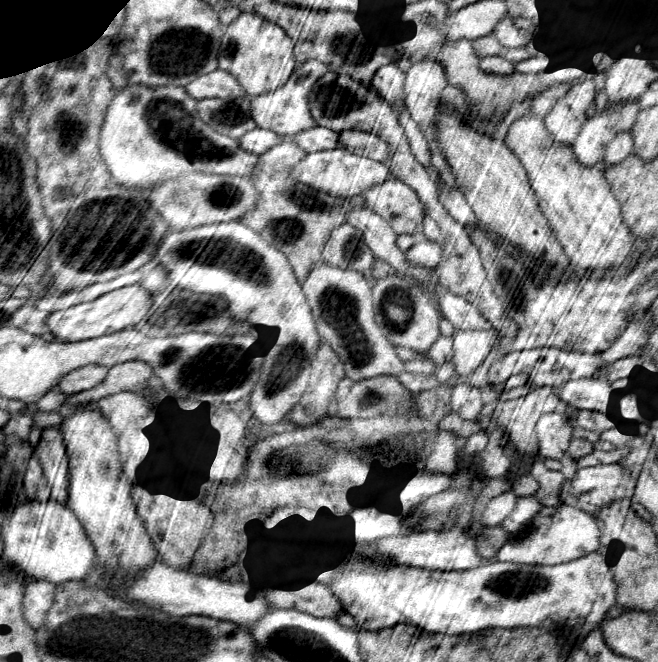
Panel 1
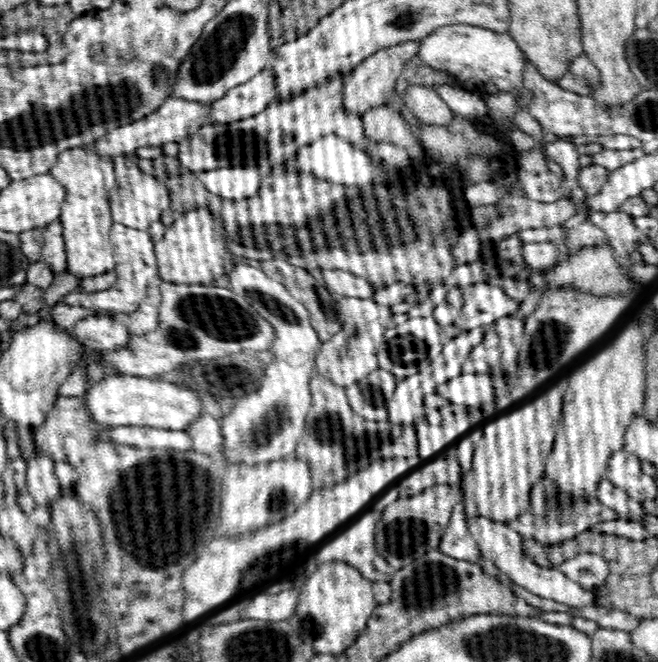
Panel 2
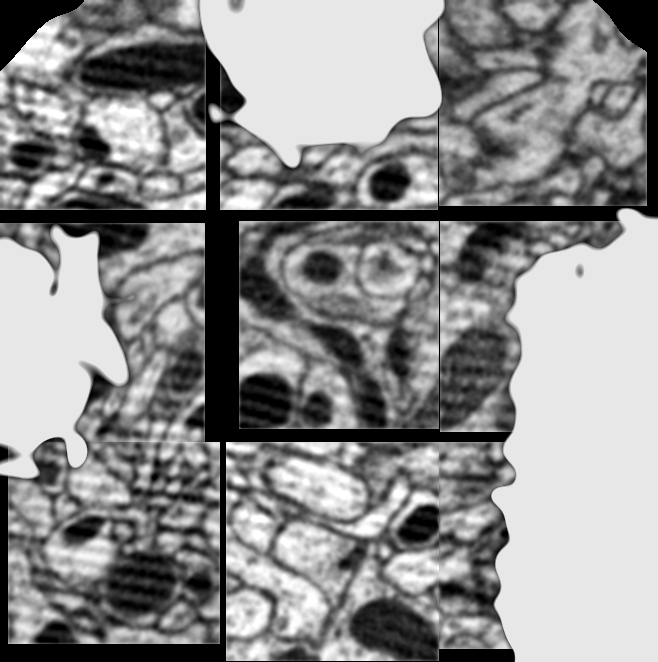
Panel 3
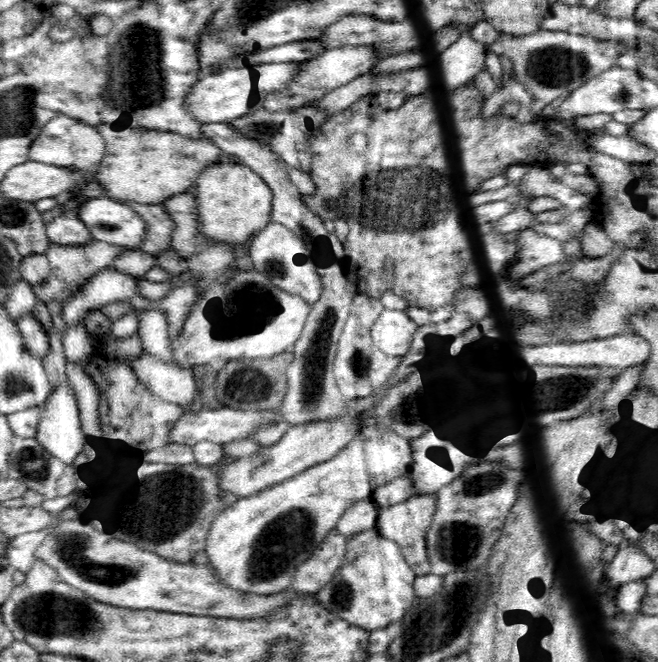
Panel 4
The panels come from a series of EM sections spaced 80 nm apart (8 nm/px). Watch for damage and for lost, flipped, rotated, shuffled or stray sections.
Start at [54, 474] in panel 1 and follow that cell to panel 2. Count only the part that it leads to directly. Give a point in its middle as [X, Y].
[54, 255]

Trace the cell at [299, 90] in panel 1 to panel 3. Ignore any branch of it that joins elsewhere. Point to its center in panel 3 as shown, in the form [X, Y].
[190, 150]

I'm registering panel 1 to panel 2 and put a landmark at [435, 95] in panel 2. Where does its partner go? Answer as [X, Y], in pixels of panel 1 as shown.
[504, 519]

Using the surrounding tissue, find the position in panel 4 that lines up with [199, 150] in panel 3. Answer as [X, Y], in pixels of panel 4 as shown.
[406, 522]

